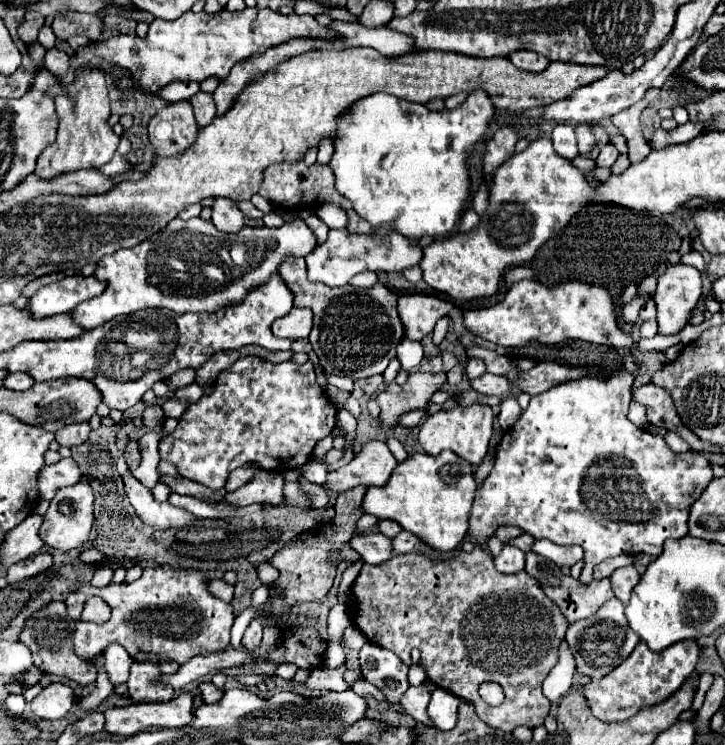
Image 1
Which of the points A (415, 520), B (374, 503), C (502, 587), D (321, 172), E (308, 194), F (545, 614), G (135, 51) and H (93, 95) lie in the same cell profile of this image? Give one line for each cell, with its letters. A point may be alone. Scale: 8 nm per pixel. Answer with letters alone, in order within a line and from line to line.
A B
C F
D E
G
H

